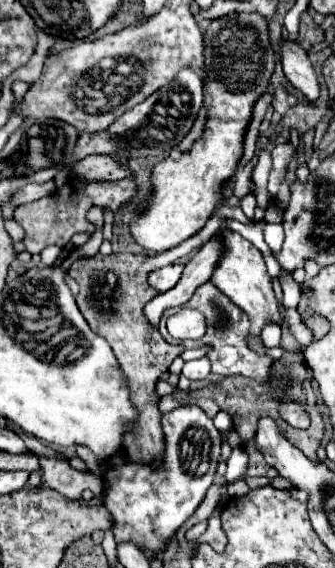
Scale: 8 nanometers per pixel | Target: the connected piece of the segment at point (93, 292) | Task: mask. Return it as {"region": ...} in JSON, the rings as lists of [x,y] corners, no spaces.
{"region":[[[251,162],[236,171],[233,195],[226,199],[225,205],[213,214],[198,233],[181,243],[180,247],[164,251],[160,255],[118,253],[118,255],[104,257],[104,255],[98,253],[92,259],[74,261],[72,267],[68,269],[70,277],[74,277],[76,283],[80,285],[80,293],[76,295],[76,303],[78,303],[80,313],[88,321],[90,329],[110,343],[110,347],[112,347],[124,375],[128,377],[132,403],[140,411],[140,419],[136,421],[136,433],[128,433],[124,437],[124,451],[128,453],[128,457],[134,463],[140,463],[140,465],[160,465],[162,463],[162,457],[164,457],[164,431],[162,431],[162,425],[160,425],[162,413],[158,409],[160,397],[156,393],[156,381],[162,377],[162,373],[168,371],[170,363],[184,351],[178,345],[166,343],[164,337],[160,335],[160,331],[152,329],[152,325],[148,325],[148,319],[144,317],[144,305],[152,297],[158,295],[156,289],[150,289],[150,285],[148,285],[148,273],[152,273],[158,267],[164,267],[164,265],[179,261],[199,249],[219,230],[223,219],[232,218],[240,223],[250,225],[250,221],[246,219],[246,215],[244,215],[240,207],[240,201],[250,192],[252,172],[255,165],[254,162]]]}

